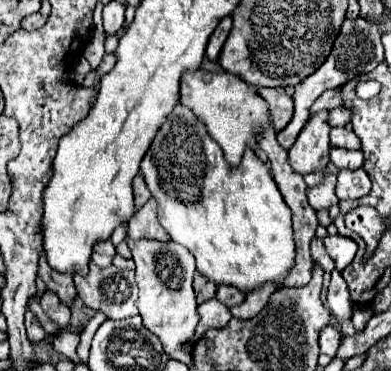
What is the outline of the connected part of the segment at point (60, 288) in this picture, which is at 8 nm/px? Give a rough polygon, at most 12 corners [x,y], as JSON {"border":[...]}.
{"border":[[40,253],[38,277],[66,305],[76,299],[70,273],[58,273]]}

